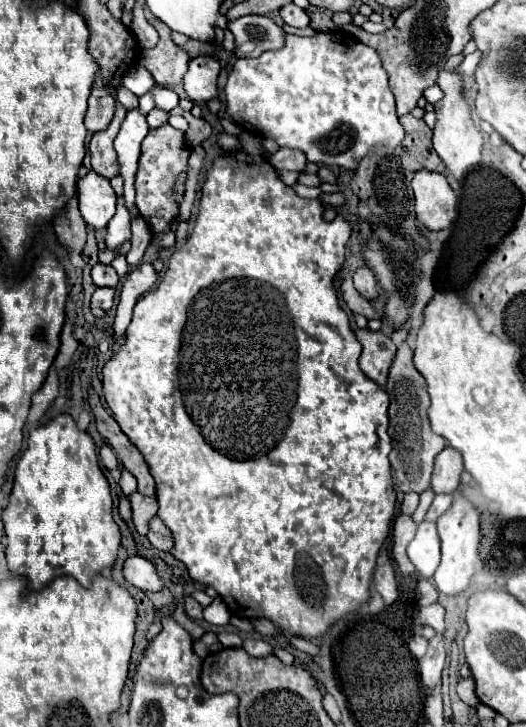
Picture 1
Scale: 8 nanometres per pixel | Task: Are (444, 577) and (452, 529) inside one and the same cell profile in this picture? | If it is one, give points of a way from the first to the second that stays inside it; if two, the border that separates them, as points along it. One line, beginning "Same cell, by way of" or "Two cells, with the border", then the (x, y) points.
Same cell, by way of (457, 565)

